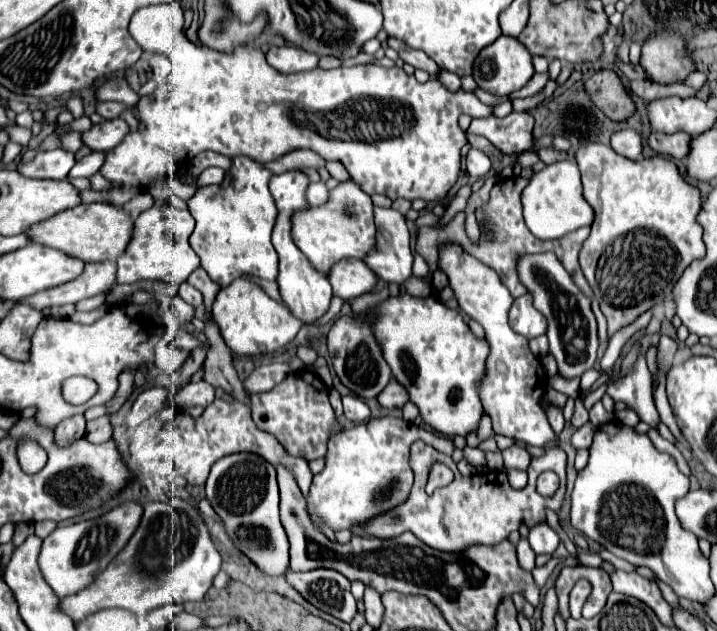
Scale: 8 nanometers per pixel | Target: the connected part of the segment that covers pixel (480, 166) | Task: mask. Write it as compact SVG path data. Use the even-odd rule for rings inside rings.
M472 147L466 155L466 169L472 177L484 177L490 171L490 159L480 149Z

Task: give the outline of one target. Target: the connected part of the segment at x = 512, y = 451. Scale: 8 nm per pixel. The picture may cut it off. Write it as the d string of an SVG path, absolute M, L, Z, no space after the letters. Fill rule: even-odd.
M508 447L502 451L502 457L504 457L504 467L512 467L512 469L526 469L530 465L530 455L526 449L522 447Z

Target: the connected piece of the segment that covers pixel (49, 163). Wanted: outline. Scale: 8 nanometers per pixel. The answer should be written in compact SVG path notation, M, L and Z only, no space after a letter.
M54 149L54 151L38 153L30 163L20 163L18 171L24 177L32 177L32 179L66 179L74 163L76 163L74 153L64 149Z

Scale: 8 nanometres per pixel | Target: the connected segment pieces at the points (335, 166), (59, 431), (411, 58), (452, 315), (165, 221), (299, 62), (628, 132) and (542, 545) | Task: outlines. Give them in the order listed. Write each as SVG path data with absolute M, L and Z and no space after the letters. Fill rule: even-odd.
M330 161L330 163L326 163L326 169L328 169L330 175L332 175L334 179L338 179L338 181L348 181L348 179L352 179L350 173L346 171L346 167L344 167L342 163L338 163L338 161Z
M74 415L66 421L62 421L56 429L54 429L54 439L60 447L70 445L72 441L78 441L80 437L84 437L86 433L86 419L84 415Z
M388 37L388 47L396 49L400 53L400 57L410 63L412 67L418 67L418 69L424 69L430 73L430 77L436 77L436 71L438 71L438 65L432 63L432 59L428 59L428 55L424 51L418 51L418 49L412 49L408 47L404 41L396 39L396 37Z
M408 293L390 297L376 307L376 317L374 327L380 347L384 347L384 359L388 359L394 377L408 389L410 401L418 405L422 419L446 437L474 431L484 413L476 385L484 375L488 343L476 339L462 315L444 307L434 295L426 299Z
M154 205L138 215L134 239L126 253L118 259L118 283L134 283L140 279L166 281L180 285L184 279L200 267L200 257L190 247L190 235L194 231L194 219L190 211L176 209L172 205Z
M278 53L278 55L266 55L266 61L278 73L288 75L288 73L314 69L320 57L316 53Z
M622 129L611 136L610 145L616 153L640 161L642 159L642 135L636 129Z
M546 521L544 525L536 525L529 530L528 541L536 555L553 554L560 543L558 535L548 527Z

